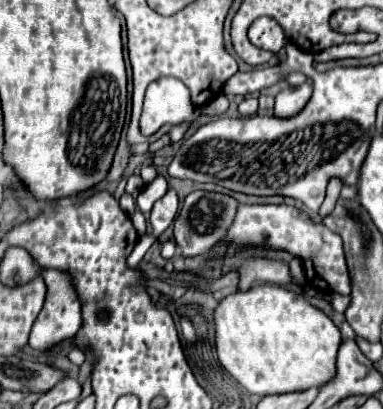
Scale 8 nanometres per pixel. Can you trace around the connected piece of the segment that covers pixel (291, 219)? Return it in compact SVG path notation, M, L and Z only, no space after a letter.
M240 205L236 219L224 239L236 245L262 245L286 249L302 259L308 281L320 277L324 279L324 291L332 289L342 295L350 293L350 277L342 251L342 239L332 233L326 225L312 223L310 217L300 209L288 205Z

